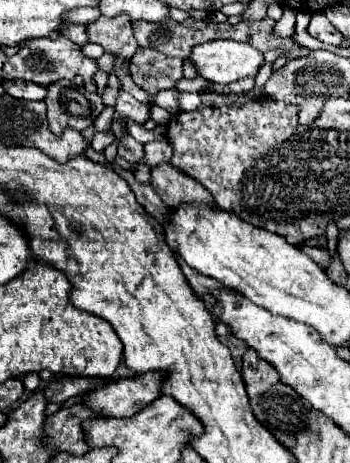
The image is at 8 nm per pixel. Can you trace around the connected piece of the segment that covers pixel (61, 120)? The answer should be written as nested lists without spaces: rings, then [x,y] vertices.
[[[72,80],[52,82],[44,102],[48,106],[50,130],[56,136],[60,136],[64,128],[74,128],[78,132],[84,130],[98,118],[104,108],[98,94],[86,92],[84,86],[78,86]]]

